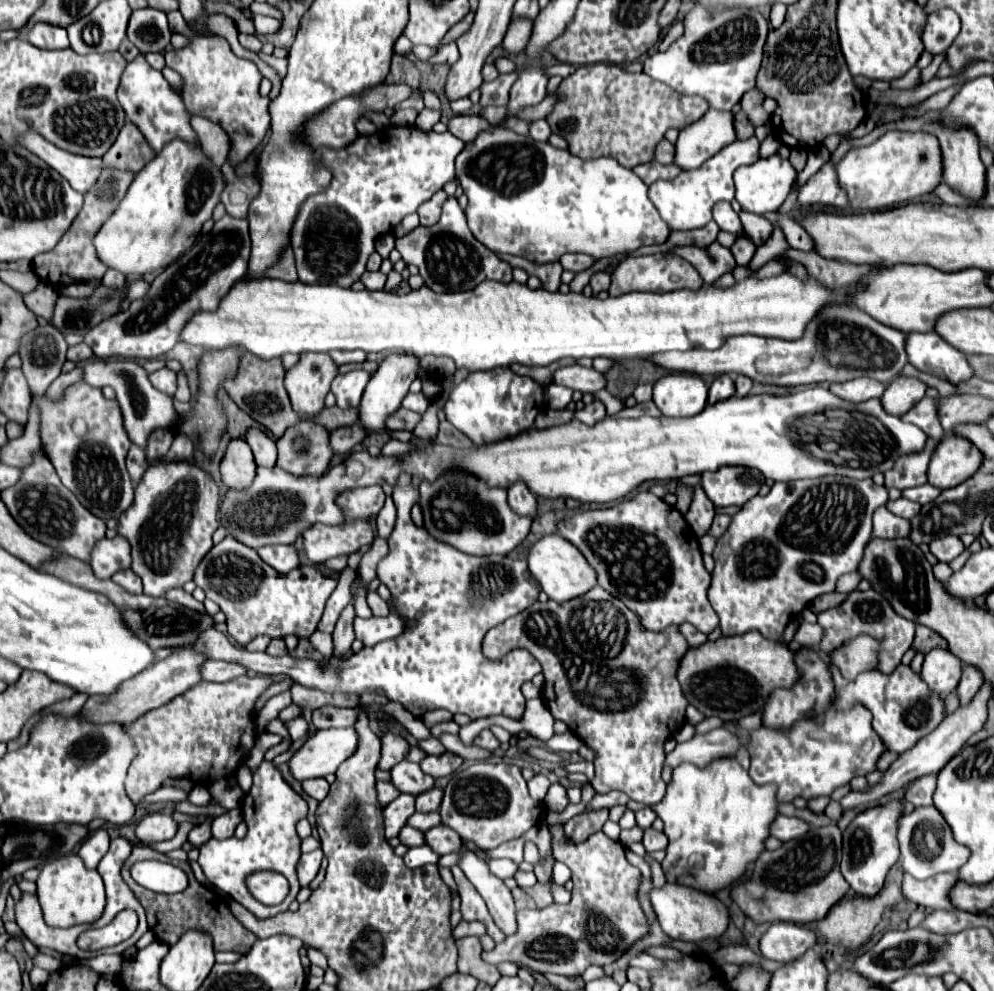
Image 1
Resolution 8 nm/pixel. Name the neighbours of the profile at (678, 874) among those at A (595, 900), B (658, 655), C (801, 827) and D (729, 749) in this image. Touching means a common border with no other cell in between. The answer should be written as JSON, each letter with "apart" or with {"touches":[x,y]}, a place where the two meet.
{"A":"apart","B":{"touches":[662,797]},"C":{"touches":[771,823]},"D":{"touches":[700,766]}}

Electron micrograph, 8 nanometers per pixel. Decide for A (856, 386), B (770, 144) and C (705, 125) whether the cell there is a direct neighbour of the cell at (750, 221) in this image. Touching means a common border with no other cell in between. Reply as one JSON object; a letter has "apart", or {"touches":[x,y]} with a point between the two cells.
{"A":"apart","B":"apart","C":"apart"}

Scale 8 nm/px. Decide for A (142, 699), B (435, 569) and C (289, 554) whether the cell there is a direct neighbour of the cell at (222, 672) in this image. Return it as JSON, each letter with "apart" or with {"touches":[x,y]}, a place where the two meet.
{"A":{"touches":[199,671]},"B":{"touches":[227,662]},"C":"apart"}

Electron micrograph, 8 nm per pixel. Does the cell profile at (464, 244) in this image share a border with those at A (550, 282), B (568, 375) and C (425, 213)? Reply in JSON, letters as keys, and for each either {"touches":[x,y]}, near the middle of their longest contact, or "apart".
{"A":{"touches":[504,260]},"B":"apart","C":{"touches":[439,217]}}

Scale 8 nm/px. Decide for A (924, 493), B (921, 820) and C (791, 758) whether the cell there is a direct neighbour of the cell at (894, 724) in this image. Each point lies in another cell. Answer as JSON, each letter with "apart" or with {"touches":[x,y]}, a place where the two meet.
{"A":"apart","B":"apart","C":{"touches":[871,718]}}

